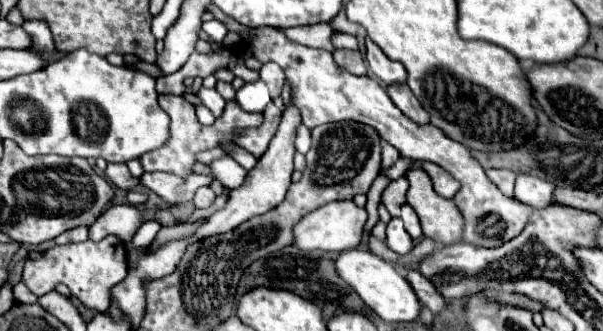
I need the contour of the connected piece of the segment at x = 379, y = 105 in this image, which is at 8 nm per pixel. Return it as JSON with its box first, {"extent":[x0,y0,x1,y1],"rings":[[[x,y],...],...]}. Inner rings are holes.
{"extent":[249,28,533,246],"rings":[[[257,28],[249,36],[249,46],[255,52],[255,58],[259,62],[277,62],[283,70],[285,76],[291,82],[291,98],[295,106],[301,110],[303,124],[311,130],[319,124],[327,122],[339,122],[339,120],[355,120],[361,124],[373,126],[383,140],[393,144],[401,156],[413,158],[417,162],[435,162],[443,170],[447,170],[453,178],[461,182],[459,192],[455,194],[455,204],[461,210],[465,218],[465,232],[463,232],[463,242],[477,244],[477,246],[499,246],[511,238],[515,238],[529,222],[533,214],[533,206],[517,200],[517,198],[505,198],[493,182],[485,176],[481,164],[473,158],[471,150],[461,146],[459,142],[453,142],[447,138],[441,130],[437,130],[431,124],[417,126],[411,118],[405,118],[405,114],[393,104],[389,98],[387,90],[373,78],[369,76],[355,76],[349,74],[347,70],[339,68],[337,62],[333,60],[333,54],[329,50],[313,50],[301,44],[295,44],[283,36],[281,30],[277,28]],[[495,214],[499,220],[503,220],[503,230],[501,234],[495,236],[485,236],[485,216]]]}

